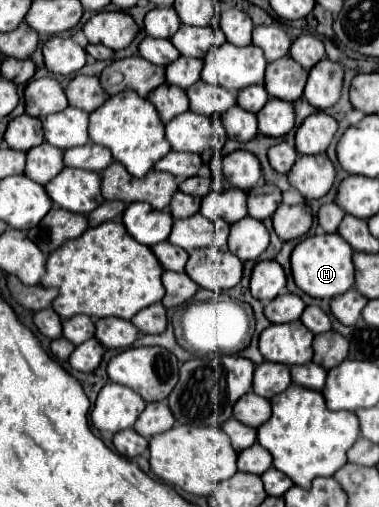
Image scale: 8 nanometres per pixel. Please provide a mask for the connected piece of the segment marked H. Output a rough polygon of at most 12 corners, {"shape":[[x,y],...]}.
{"shape":[[339,234],[301,240],[295,284],[313,298],[355,284],[353,250]]}

